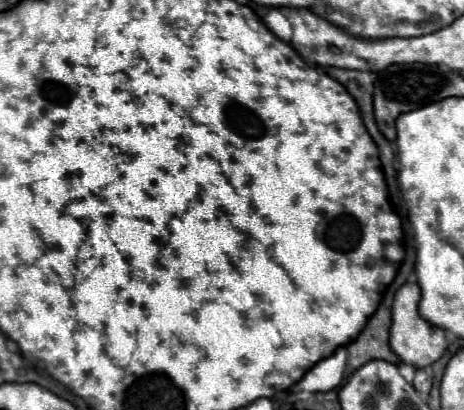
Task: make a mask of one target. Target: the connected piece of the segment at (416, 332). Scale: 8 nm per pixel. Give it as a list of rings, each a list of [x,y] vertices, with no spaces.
[[[403,284],[397,290],[395,300],[393,300],[393,320],[391,320],[391,330],[389,330],[389,346],[399,356],[399,360],[403,364],[409,364],[413,368],[427,368],[443,356],[443,352],[447,348],[447,338],[445,338],[445,330],[427,324],[417,314],[419,298],[421,298],[421,290],[417,284]]]

